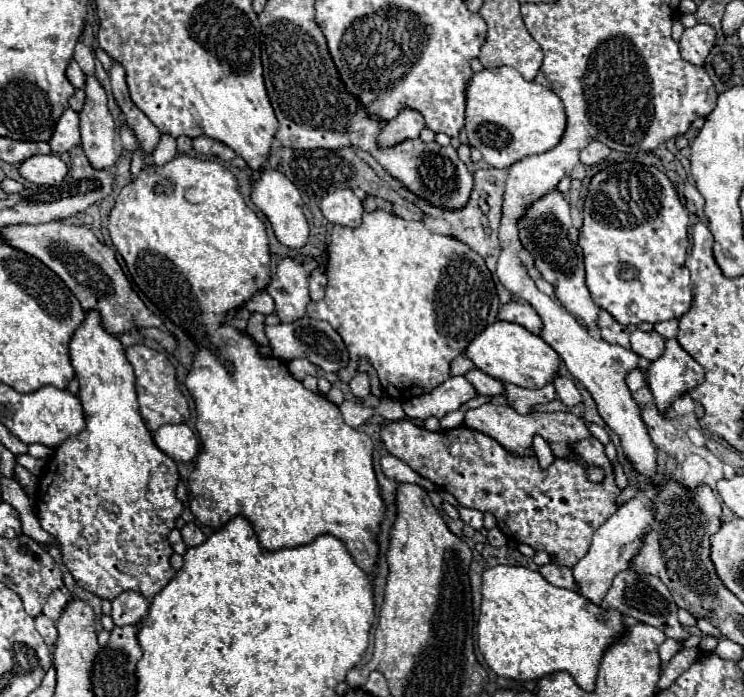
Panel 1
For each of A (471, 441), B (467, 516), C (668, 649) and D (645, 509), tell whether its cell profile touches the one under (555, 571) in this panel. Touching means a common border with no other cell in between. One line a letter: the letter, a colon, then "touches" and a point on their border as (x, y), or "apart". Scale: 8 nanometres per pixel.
A: touches (562, 565)
B: apart
C: apart
D: touches (575, 579)

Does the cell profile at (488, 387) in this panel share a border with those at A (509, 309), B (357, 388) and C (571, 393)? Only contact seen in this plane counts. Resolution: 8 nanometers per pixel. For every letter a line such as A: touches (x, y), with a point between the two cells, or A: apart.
A: apart
B: apart
C: apart

